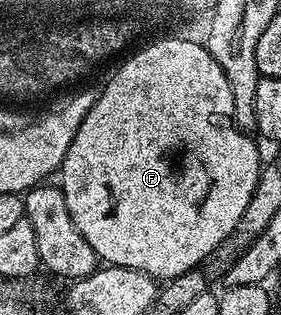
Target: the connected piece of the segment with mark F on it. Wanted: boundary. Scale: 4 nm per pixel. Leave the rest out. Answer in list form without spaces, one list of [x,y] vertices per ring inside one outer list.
[[[159,38],[120,64],[119,71],[108,80],[107,87],[98,91],[93,108],[89,108],[85,120],[81,120],[81,128],[77,128],[77,136],[73,136],[73,144],[69,144],[69,152],[61,167],[61,189],[65,204],[69,204],[69,216],[73,224],[77,224],[77,232],[81,232],[85,240],[89,240],[89,248],[93,248],[93,252],[104,263],[140,270],[156,280],[170,280],[182,274],[192,273],[214,255],[211,253],[230,234],[234,235],[238,231],[245,208],[249,208],[249,200],[255,194],[261,169],[258,146],[260,143],[251,137],[250,133],[235,125],[233,92],[229,88],[229,80],[225,80],[221,64],[213,60],[206,45],[202,41],[190,42],[187,38]]]

